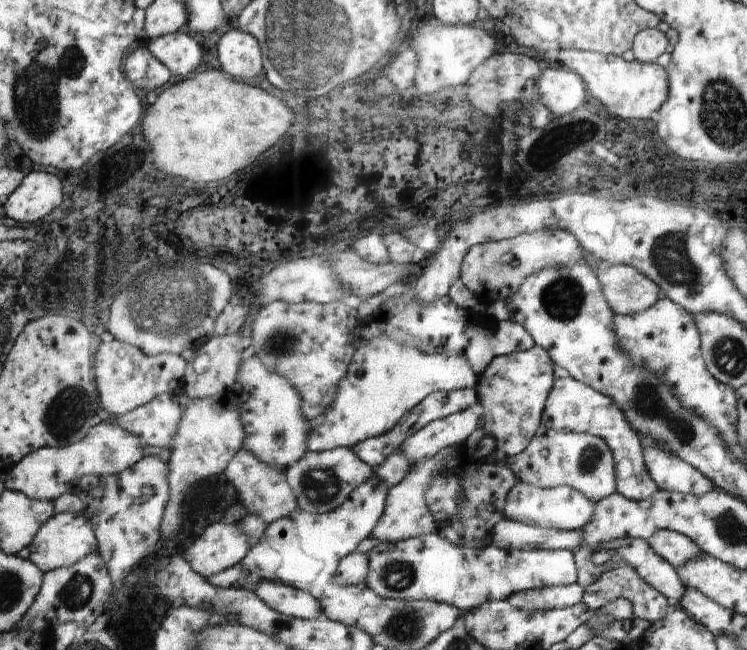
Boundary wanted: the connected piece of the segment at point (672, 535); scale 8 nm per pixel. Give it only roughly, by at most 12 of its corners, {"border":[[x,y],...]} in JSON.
{"border":[[668,529],[647,538],[674,568],[702,553],[690,537]]}

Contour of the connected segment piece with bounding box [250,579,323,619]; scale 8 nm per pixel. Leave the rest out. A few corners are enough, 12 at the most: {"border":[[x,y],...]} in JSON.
{"border":[[276,580],[254,589],[262,602],[284,616],[322,618],[309,593]]}

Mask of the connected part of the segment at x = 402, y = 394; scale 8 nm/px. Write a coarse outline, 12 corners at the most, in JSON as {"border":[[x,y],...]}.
{"border":[[364,338],[310,451],[392,431],[431,392],[475,388],[460,354]]}

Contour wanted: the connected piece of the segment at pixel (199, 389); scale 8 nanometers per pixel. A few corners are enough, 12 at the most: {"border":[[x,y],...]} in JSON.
{"border":[[240,333],[214,336],[185,366],[190,399],[230,395],[242,350]]}

